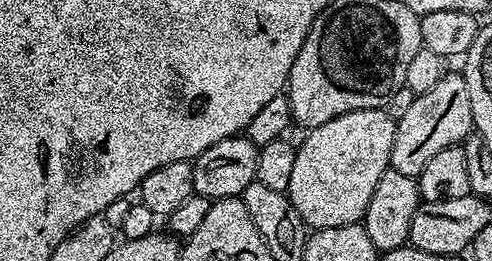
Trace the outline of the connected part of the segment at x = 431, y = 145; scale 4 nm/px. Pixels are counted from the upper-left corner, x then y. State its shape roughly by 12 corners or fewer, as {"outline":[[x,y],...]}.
{"outline":[[464,75],[414,95],[395,123],[392,171],[420,177],[474,131]]}

